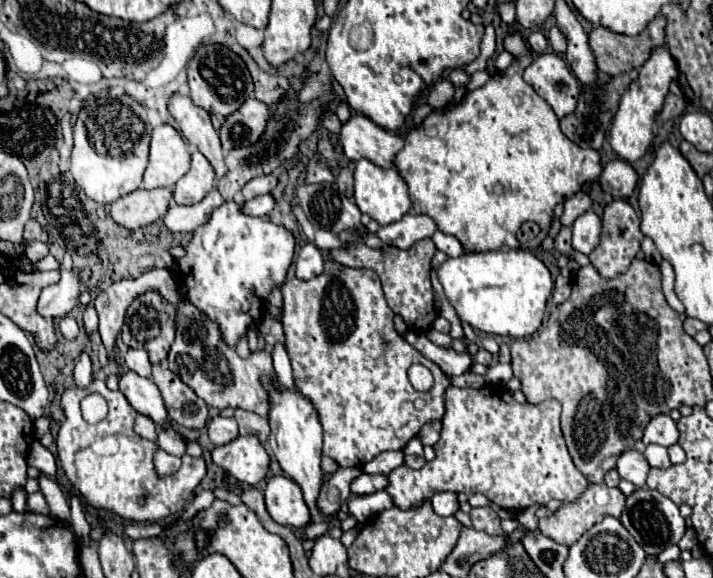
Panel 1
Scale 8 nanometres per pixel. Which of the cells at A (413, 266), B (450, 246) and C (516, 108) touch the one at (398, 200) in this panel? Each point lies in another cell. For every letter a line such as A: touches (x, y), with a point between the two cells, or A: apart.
A: apart
B: apart
C: touches (406, 185)

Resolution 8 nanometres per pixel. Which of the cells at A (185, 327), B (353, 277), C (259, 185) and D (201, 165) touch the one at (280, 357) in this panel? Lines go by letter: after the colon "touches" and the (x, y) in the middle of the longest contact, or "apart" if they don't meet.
A: touches (272, 364)
B: touches (290, 365)
C: apart
D: apart

